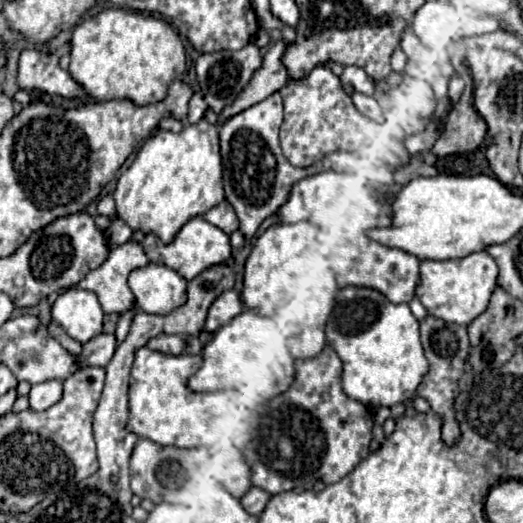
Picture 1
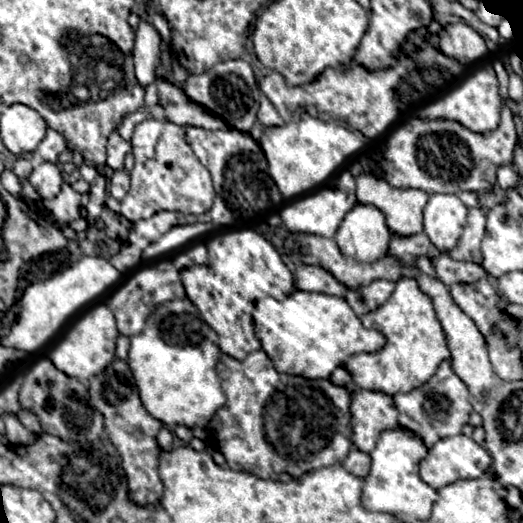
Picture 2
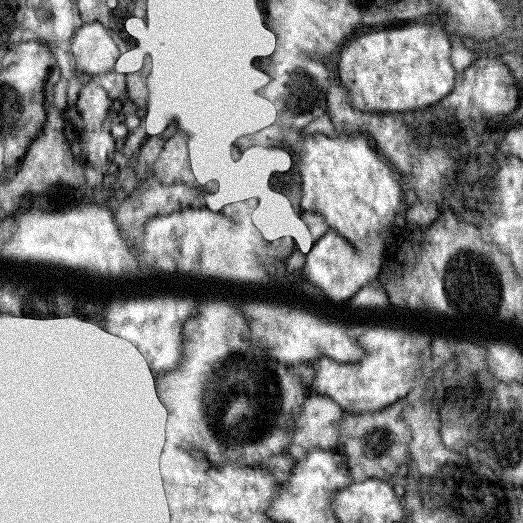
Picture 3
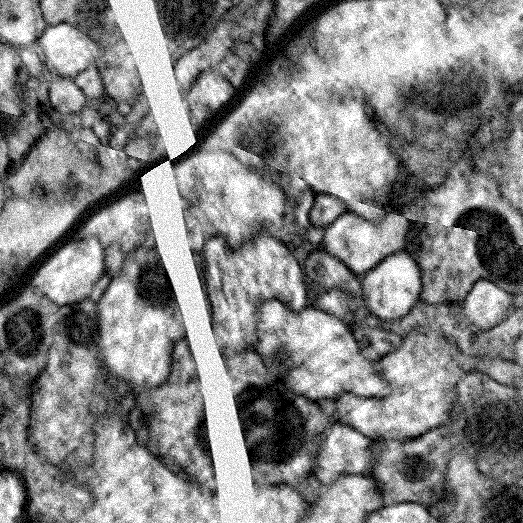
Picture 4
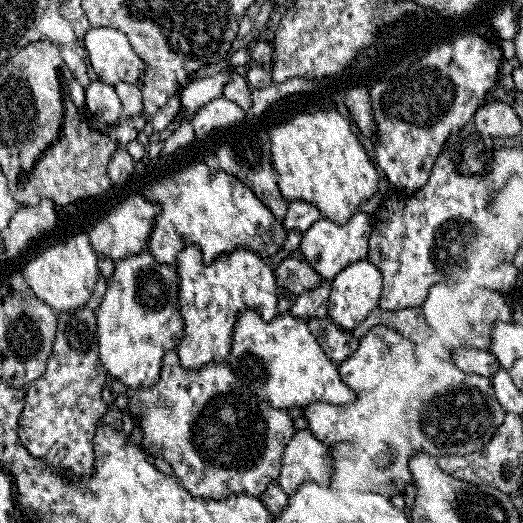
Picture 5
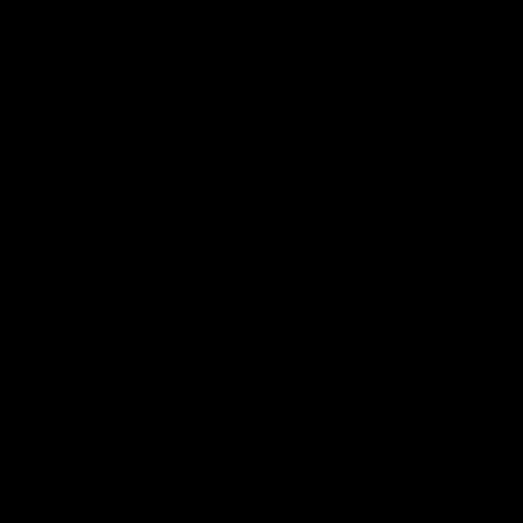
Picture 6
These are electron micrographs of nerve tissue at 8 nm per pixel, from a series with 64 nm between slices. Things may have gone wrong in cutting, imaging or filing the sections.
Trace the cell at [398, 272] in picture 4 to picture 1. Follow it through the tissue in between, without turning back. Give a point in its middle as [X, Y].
[156, 289]

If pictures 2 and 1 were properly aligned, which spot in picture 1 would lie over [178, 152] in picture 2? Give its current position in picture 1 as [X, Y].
[299, 104]

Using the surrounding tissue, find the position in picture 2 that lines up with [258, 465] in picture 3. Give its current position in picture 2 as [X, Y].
[341, 466]

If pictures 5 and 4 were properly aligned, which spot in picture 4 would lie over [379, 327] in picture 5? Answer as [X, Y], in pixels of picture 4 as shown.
[421, 322]

